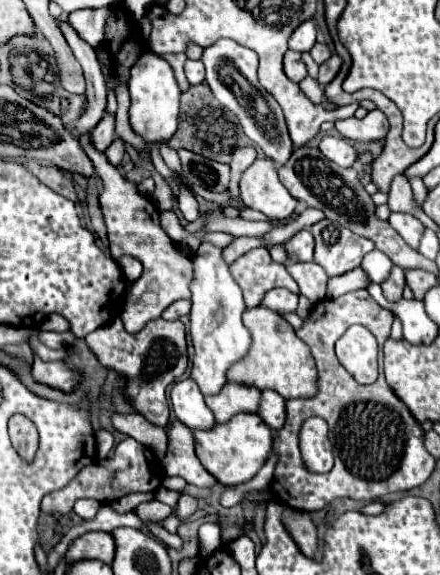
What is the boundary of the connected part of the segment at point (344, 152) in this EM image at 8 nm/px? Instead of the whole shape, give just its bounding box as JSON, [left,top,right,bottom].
[319,135,357,167]

